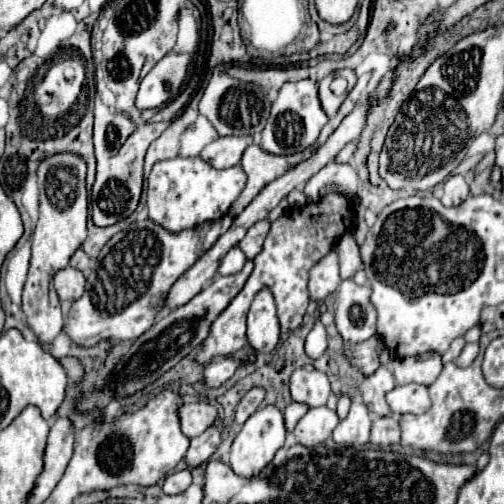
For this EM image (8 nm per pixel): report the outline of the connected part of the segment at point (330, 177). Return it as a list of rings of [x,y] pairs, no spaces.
[[[328,164],[316,176],[312,176],[304,188],[308,202],[318,202],[324,194],[336,190],[346,198],[354,200],[358,188],[358,174],[348,164]]]

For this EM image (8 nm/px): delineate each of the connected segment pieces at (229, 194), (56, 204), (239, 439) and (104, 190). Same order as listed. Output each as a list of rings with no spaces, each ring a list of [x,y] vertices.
[[[200,156],[170,158],[156,162],[148,178],[148,218],[172,234],[194,228],[208,220],[222,218],[246,186],[246,172],[240,166],[216,170]]]
[[[54,154],[38,166],[40,186],[40,218],[32,234],[32,258],[28,280],[22,294],[22,310],[28,318],[28,326],[34,330],[40,342],[52,342],[63,330],[61,305],[53,287],[53,277],[66,268],[72,254],[86,240],[88,196],[86,196],[86,162],[74,154]]]
[[[276,406],[260,408],[246,420],[246,424],[240,428],[238,436],[232,442],[232,448],[230,448],[232,470],[244,478],[258,476],[274,460],[274,454],[278,452],[278,448],[284,446],[284,438],[286,438],[286,428],[284,428],[282,412]]]
[[[94,108],[94,152],[96,152],[96,182],[92,186],[92,222],[100,228],[112,226],[128,218],[140,200],[144,154],[170,122],[136,126],[124,114],[112,114],[110,108]]]

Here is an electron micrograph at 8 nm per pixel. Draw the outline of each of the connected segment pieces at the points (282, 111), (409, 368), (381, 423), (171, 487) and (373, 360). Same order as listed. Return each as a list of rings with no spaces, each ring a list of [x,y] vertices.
[[[312,80],[288,82],[280,88],[278,98],[272,104],[268,124],[262,130],[260,148],[274,156],[298,154],[316,142],[316,138],[326,122],[328,122],[328,116],[322,112],[322,106],[318,100],[318,84]]]
[[[430,352],[426,356],[410,356],[406,360],[394,360],[392,372],[398,384],[424,384],[430,386],[442,372],[440,354]]]
[[[386,416],[386,418],[376,418],[372,424],[372,436],[370,442],[382,448],[388,448],[392,444],[400,442],[400,426],[398,420],[394,416]]]
[[[188,468],[178,470],[178,472],[172,472],[172,474],[168,474],[166,480],[164,480],[164,494],[168,494],[168,496],[180,494],[180,492],[184,492],[190,484],[192,484],[192,474],[190,474]]]
[[[370,338],[368,342],[362,342],[362,344],[356,344],[352,350],[348,350],[346,354],[352,358],[354,366],[370,376],[374,374],[378,368],[380,368],[380,360],[378,360],[378,338]]]

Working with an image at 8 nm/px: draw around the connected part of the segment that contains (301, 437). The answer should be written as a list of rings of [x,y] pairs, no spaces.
[[[326,406],[310,408],[306,412],[306,416],[294,428],[294,436],[296,436],[298,444],[314,448],[314,446],[324,444],[332,436],[336,426],[338,426],[336,412],[328,410]]]

